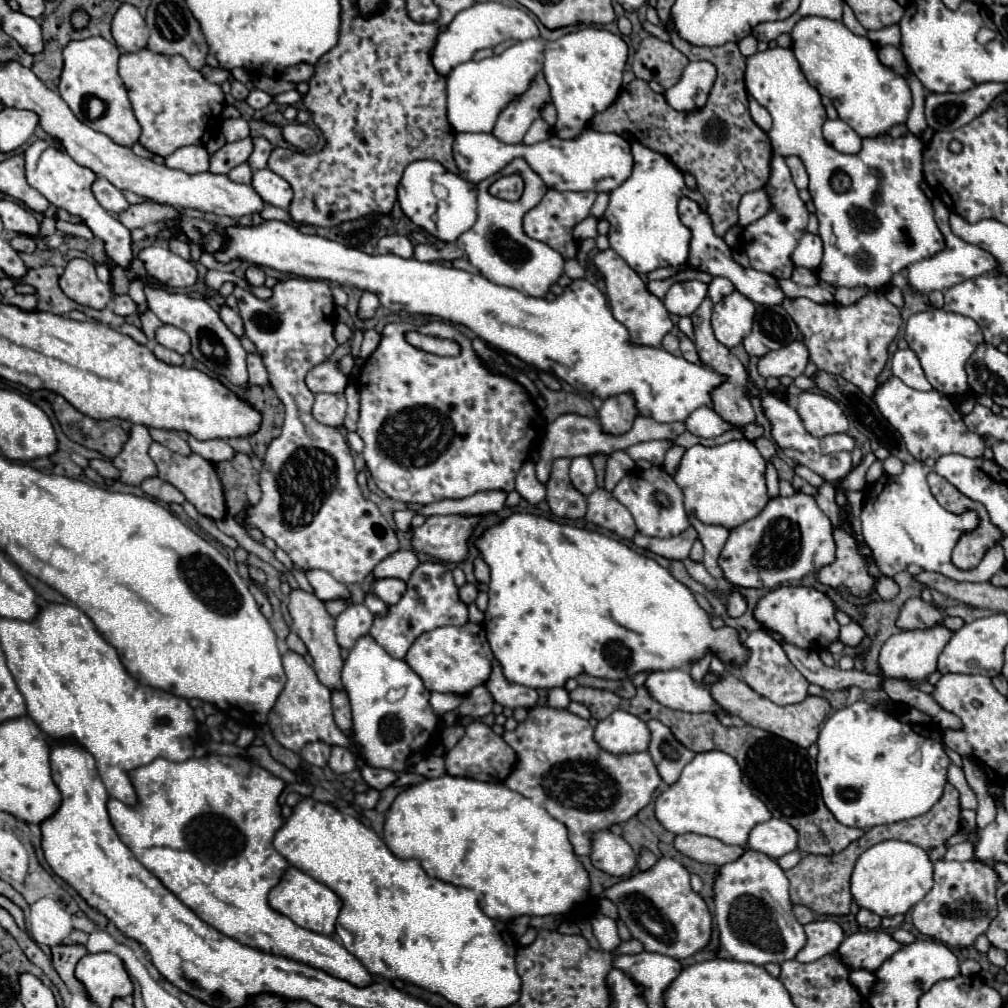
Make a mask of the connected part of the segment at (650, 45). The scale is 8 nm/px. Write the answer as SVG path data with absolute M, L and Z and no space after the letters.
M646 37L634 55L632 71L638 79L658 81L668 89L678 83L686 65L686 55L682 55L672 43L664 43L656 37Z

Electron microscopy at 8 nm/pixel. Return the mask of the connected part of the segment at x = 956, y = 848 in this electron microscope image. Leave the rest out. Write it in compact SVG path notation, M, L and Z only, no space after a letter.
M956 843L948 849L948 853L944 855L944 859L948 861L968 861L974 857L974 849L972 843Z

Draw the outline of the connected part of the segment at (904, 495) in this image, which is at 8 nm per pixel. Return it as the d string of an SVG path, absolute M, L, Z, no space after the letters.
M914 461L910 465L904 465L904 471L906 471L906 491L898 491L896 483L898 475L896 477L882 475L872 485L860 515L864 541L870 547L880 573L886 577L894 577L912 563L920 565L924 571L936 571L954 581L970 581L970 583L988 581L994 573L998 573L1006 561L1004 551L1000 551L998 547L986 551L978 567L974 567L972 571L962 571L952 565L950 561L952 547L958 543L964 531L970 531L978 525L978 517L974 515L974 511L954 515L946 511L942 505L938 505L926 483L926 475L930 473L930 467L926 463Z

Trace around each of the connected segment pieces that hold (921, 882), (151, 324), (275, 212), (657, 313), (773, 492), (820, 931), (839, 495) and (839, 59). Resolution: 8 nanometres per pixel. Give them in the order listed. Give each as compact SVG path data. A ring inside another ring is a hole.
M880 841L866 849L854 867L850 889L854 901L880 915L904 915L912 909L932 887L932 861L926 851L906 841Z
M150 309L140 315L140 321L142 321L142 331L144 331L146 337L150 339L150 343L154 343L154 331L156 331L158 327L162 327L164 323L162 323Z
M266 205L266 207L260 211L260 217L262 217L262 219L290 221L290 217L288 217L288 211L284 211L284 209L280 209L280 207L272 207L272 205Z
M612 249L600 251L594 257L594 267L602 273L604 283L606 283L606 297L608 297L608 305L610 311L614 315L616 321L620 321L628 333L630 333L630 341L632 343L640 343L640 345L650 345L650 347L660 347L662 337L674 327L670 313L664 307L664 301L658 299L656 295L652 295L646 289L646 283L640 279L640 275Z
M772 461L766 463L766 483L768 483L768 495L778 497L778 471L772 465Z
M830 919L808 923L804 926L804 931L808 941L796 955L796 961L800 961L800 963L812 963L824 955L836 953L844 939L841 926Z
M874 453L864 455L864 459L860 461L860 465L858 465L858 467L854 467L854 469L848 473L846 483L838 481L838 483L834 485L834 487L836 487L836 503L838 503L838 507L844 507L844 505L848 503L842 491L858 491L858 489L864 489L864 485L866 485L864 475L866 475L868 467L874 463L874 459L876 459L876 457L874 457Z
M824 17L800 19L792 29L792 51L808 83L814 85L820 95L830 97L838 117L862 139L884 135L894 125L906 123L912 107L906 79L894 75L888 67L882 67L882 63L878 63L876 45L866 37L854 35L842 21Z

